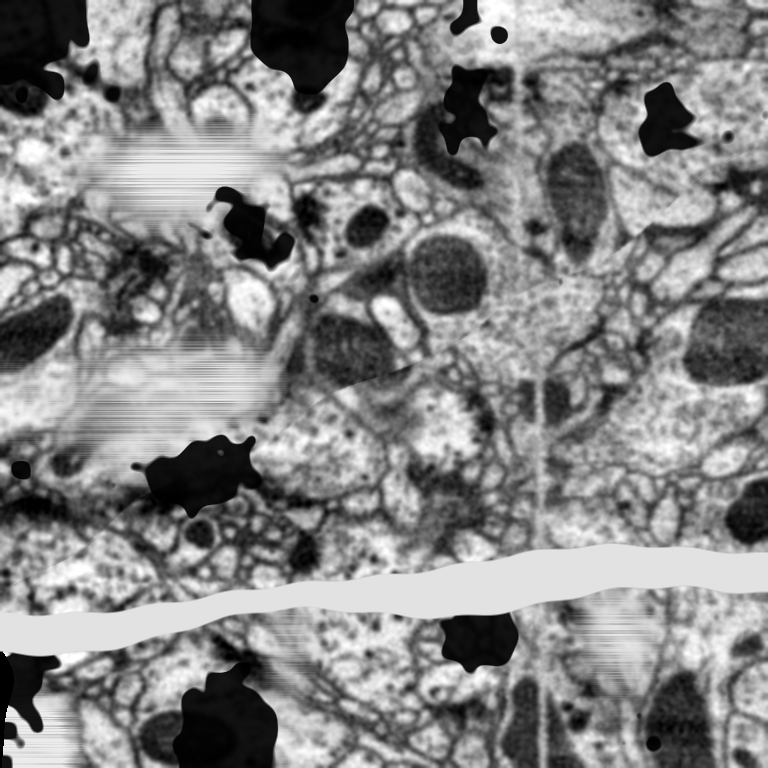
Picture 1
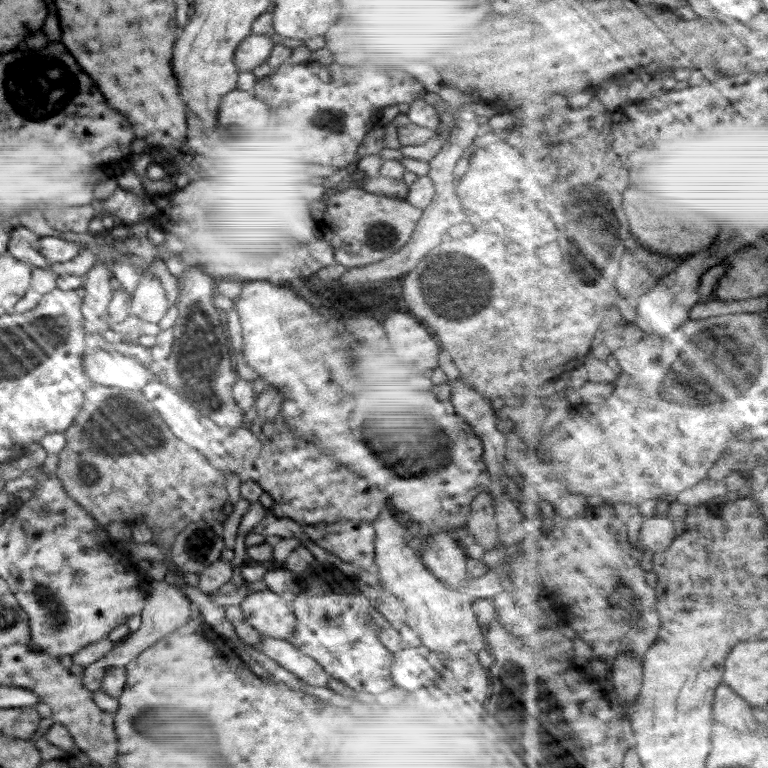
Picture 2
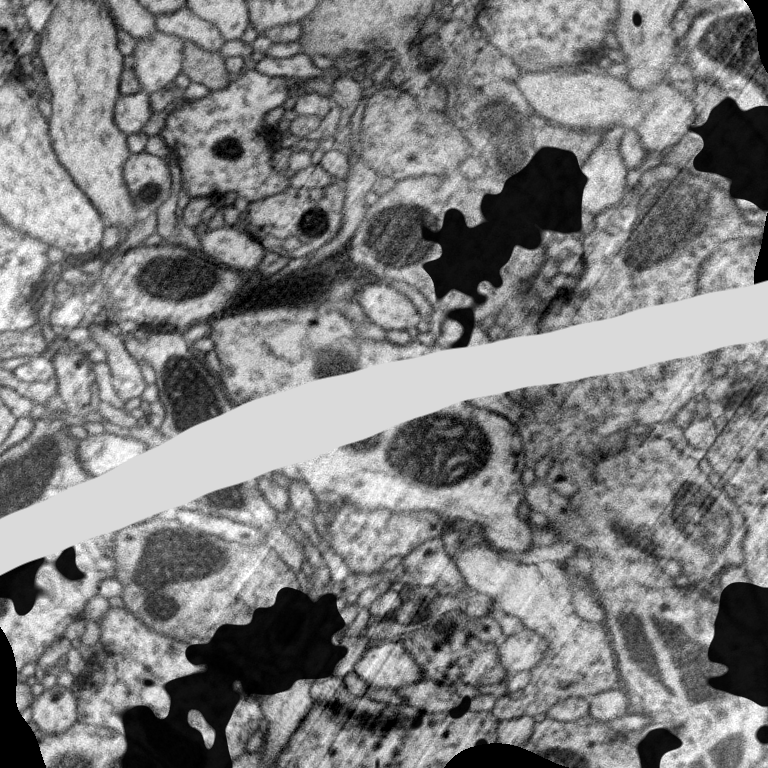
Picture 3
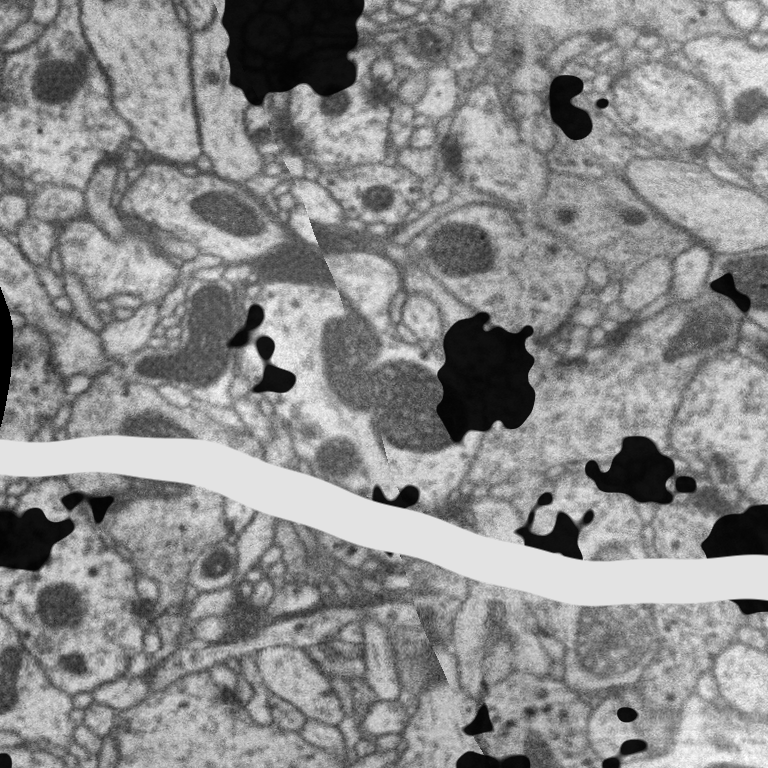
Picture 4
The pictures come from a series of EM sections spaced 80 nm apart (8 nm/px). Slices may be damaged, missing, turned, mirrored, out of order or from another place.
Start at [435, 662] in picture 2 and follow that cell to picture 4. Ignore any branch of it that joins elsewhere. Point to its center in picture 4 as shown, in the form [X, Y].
[383, 718]

